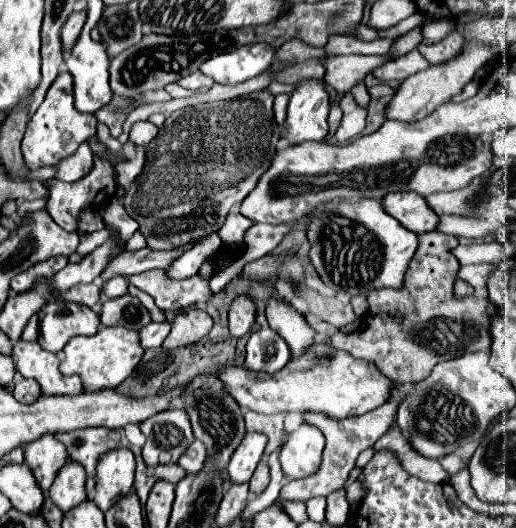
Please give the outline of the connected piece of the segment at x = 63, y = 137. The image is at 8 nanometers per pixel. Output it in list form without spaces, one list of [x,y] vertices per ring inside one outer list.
[[[60,72],[60,76],[54,80],[52,88],[46,94],[46,100],[28,122],[28,130],[22,140],[22,154],[26,166],[30,170],[38,170],[42,166],[56,166],[60,160],[72,156],[82,142],[96,134],[96,124],[96,116],[84,116],[72,108],[72,76],[68,76],[68,72]]]

